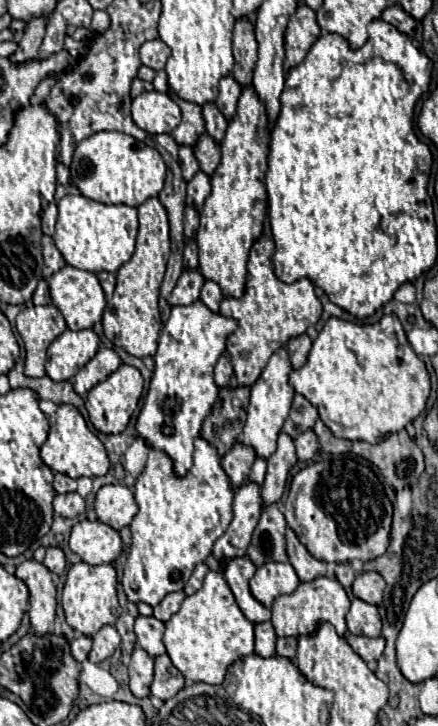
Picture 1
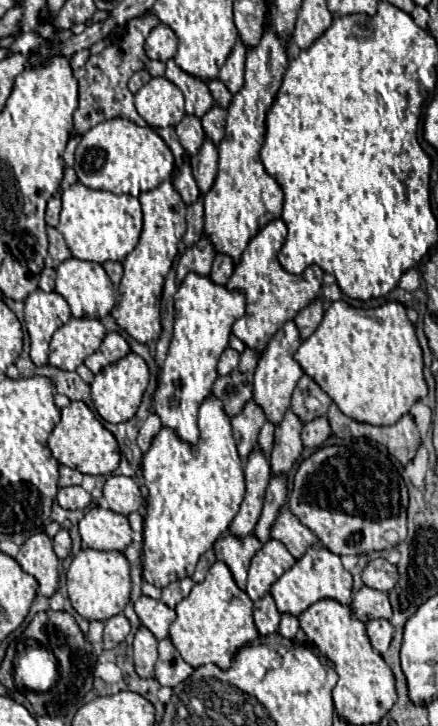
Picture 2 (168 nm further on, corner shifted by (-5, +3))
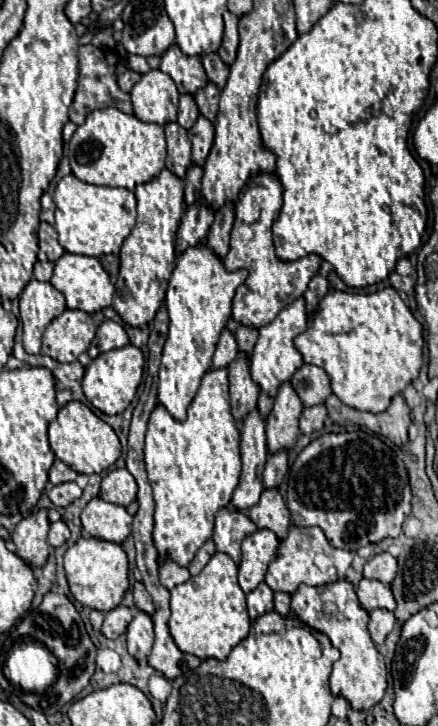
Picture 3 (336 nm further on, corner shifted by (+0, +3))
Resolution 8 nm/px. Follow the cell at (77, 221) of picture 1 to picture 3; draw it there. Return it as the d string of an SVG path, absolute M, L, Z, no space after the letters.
M75 175L63 177L53 193L57 205L55 211L55 229L59 243L65 251L77 255L117 255L125 237L135 227L137 200L133 191L123 187L105 187L79 181Z

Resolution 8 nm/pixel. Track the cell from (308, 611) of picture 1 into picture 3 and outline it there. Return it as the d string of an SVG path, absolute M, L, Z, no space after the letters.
M291 525L289 533L285 539L279 541L277 545L277 557L269 563L269 571L265 575L265 583L273 589L273 591L285 591L285 593L293 593L297 591L297 587L301 583L305 585L325 585L325 583L333 583L339 579L335 567L331 565L327 571L321 571L315 565L315 557L317 555L333 555L333 547L327 541L325 533L321 531L321 527L299 527L299 525Z

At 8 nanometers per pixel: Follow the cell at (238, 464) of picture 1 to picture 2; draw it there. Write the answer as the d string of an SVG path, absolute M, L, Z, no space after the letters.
M254 401L246 403L242 413L232 419L232 431L234 431L238 455L242 461L246 461L248 455L254 451L264 423L266 423L266 417L262 415L262 411L258 411L258 407L254 407Z

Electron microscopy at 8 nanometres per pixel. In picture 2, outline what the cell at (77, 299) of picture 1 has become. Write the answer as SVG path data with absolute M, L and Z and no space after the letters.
M72 257L72 259L66 259L64 263L60 263L56 273L58 273L56 275L56 293L60 293L66 299L66 303L70 305L72 317L102 319L112 311L112 307L116 303L116 291L100 263L80 261L80 259Z

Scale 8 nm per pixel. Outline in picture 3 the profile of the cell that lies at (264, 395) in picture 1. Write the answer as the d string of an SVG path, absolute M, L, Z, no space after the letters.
M299 297L291 305L287 305L285 309L281 309L279 315L271 323L259 327L259 339L257 339L255 349L251 353L251 377L271 397L277 395L277 387L281 383L289 381L291 375L297 371L297 367L303 365L303 355L295 349L293 339L301 331L305 331L307 319L309 319L309 313L305 309L305 299Z

